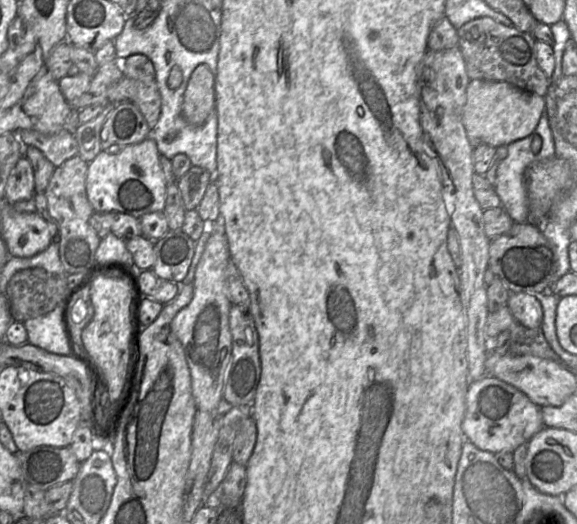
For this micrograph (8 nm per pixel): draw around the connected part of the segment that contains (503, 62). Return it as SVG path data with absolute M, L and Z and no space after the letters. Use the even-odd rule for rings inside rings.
M490 17L476 18L457 29L458 47L471 79L505 81L527 92L545 96L550 79L538 66L535 38L515 26L506 26Z

